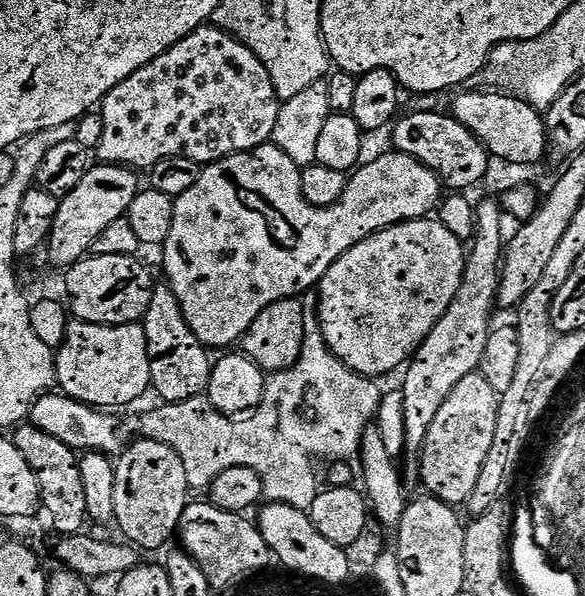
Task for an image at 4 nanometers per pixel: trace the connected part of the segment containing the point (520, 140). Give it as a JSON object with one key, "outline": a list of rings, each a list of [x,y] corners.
{"outline":[[[461,90],[450,107],[450,114],[478,136],[489,156],[508,163],[536,163],[549,150],[546,119],[537,108],[515,94],[499,95],[496,91]]]}

